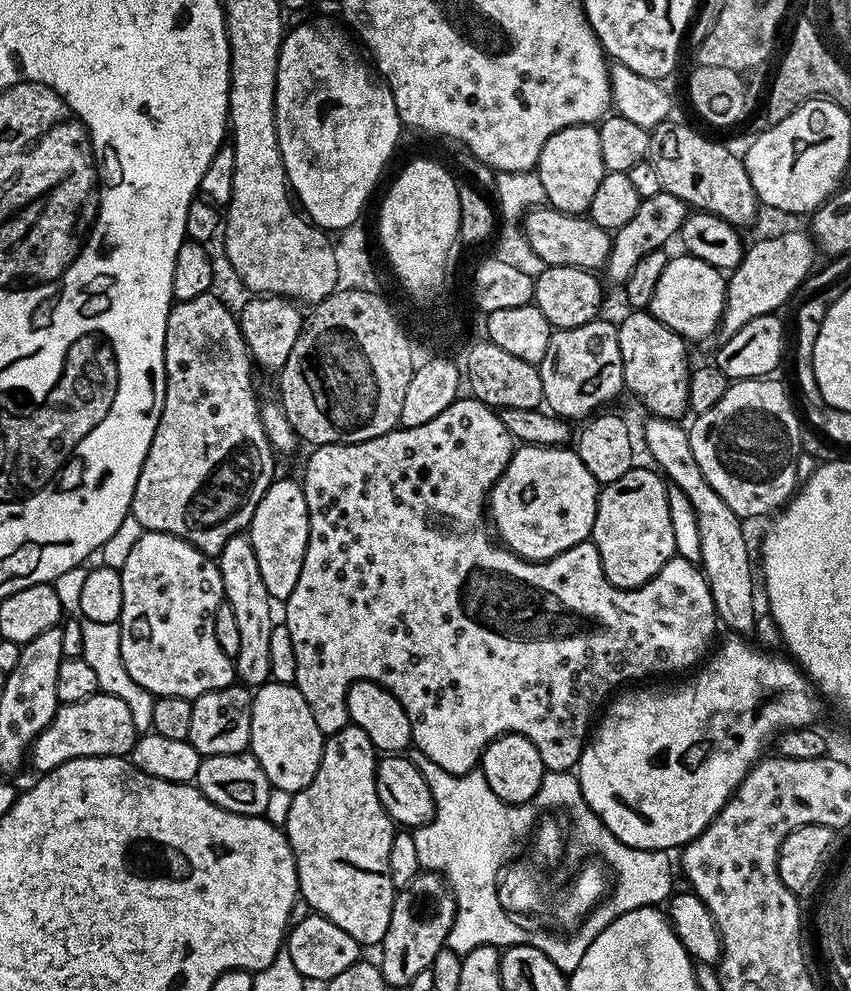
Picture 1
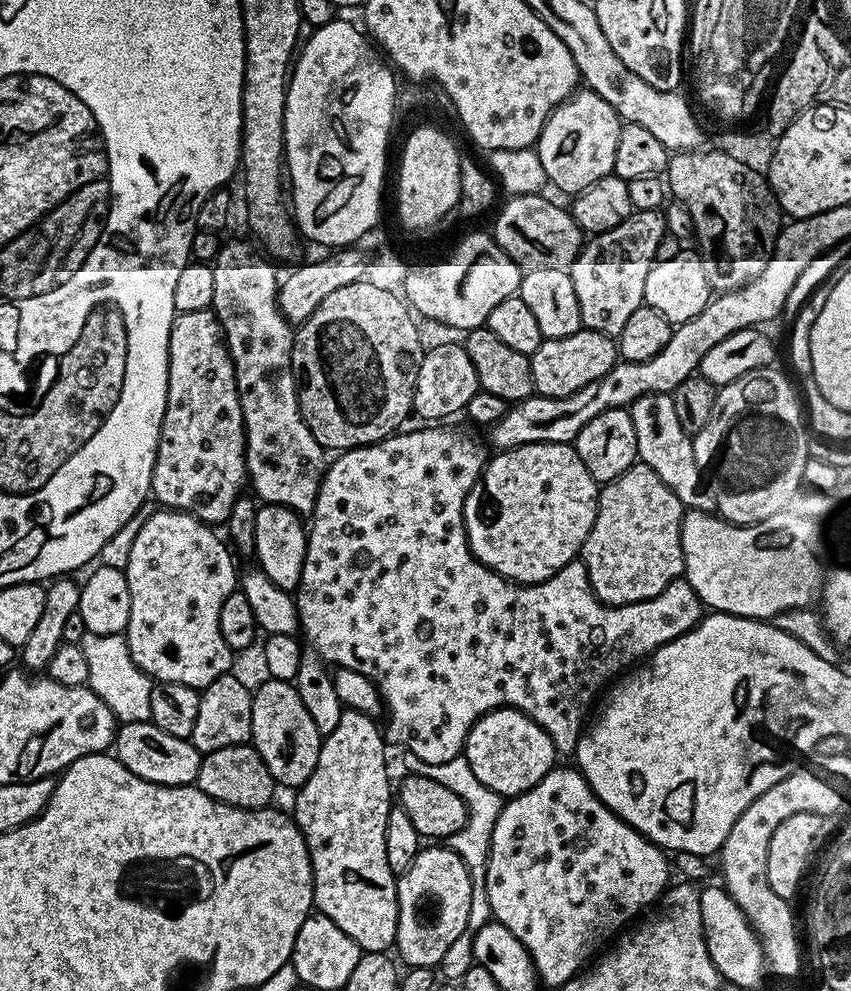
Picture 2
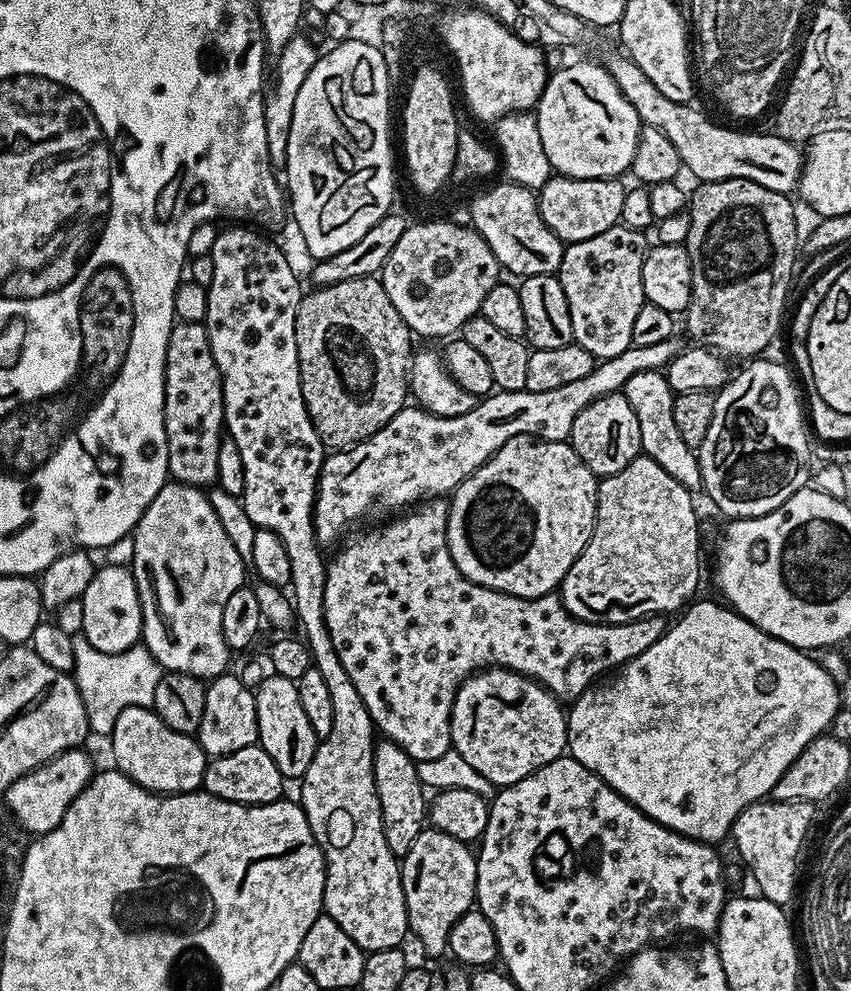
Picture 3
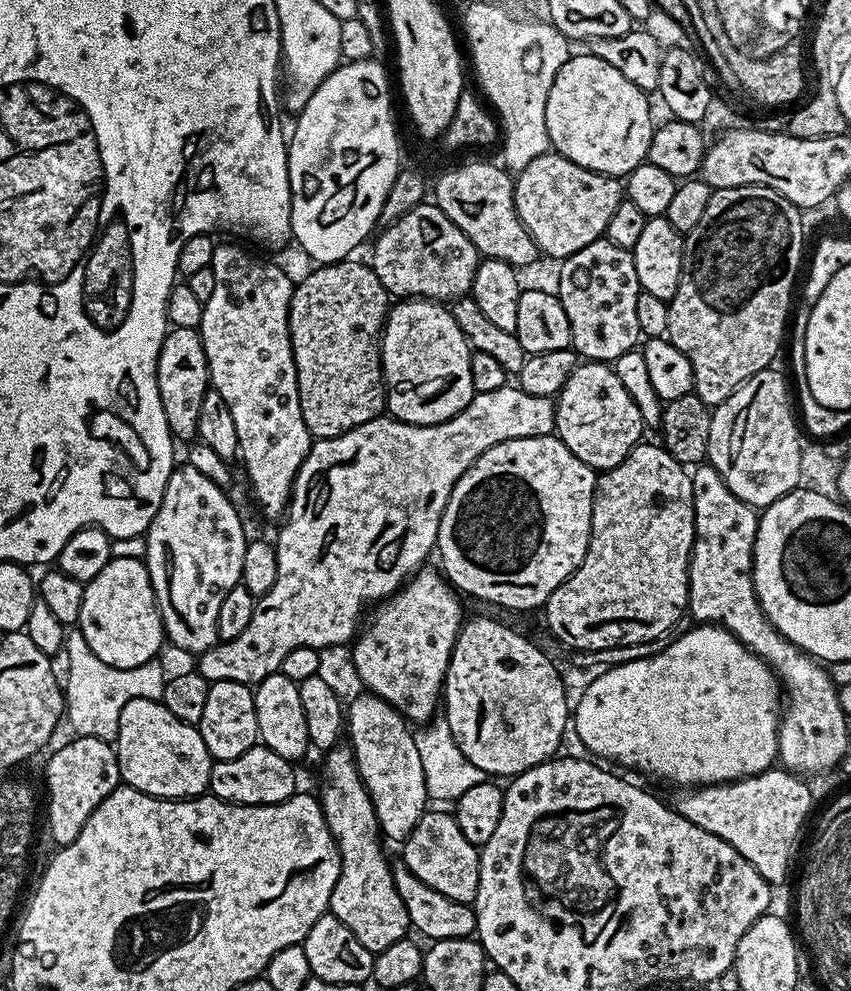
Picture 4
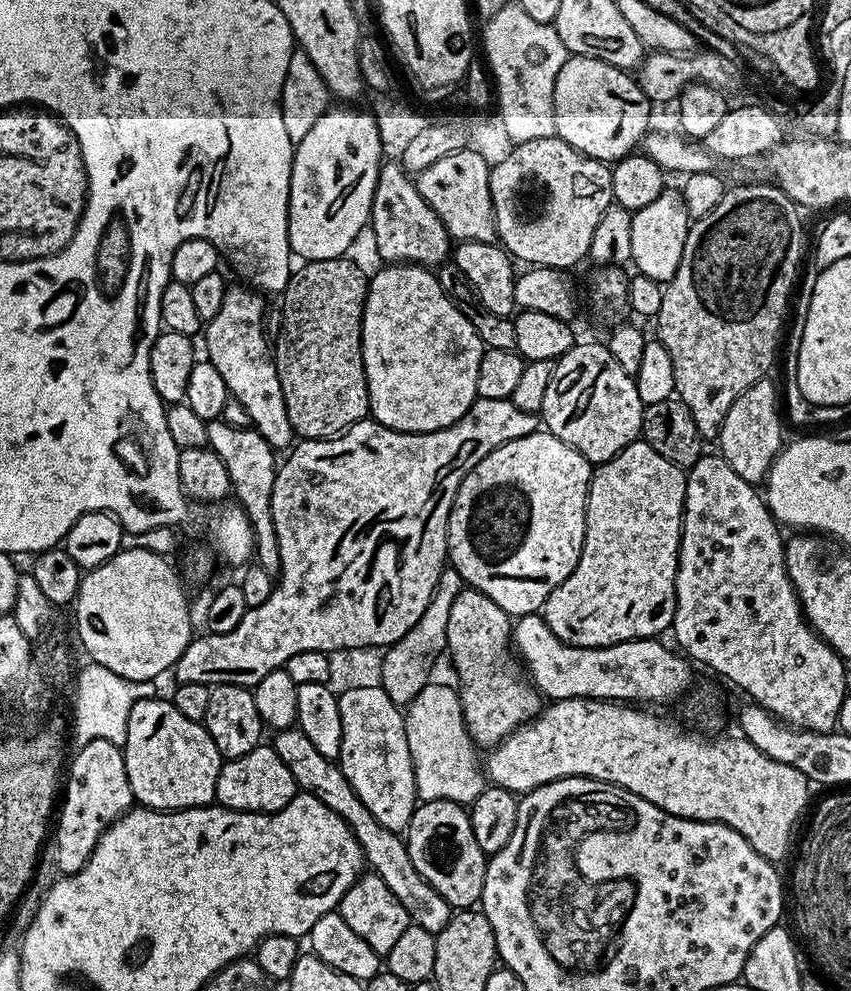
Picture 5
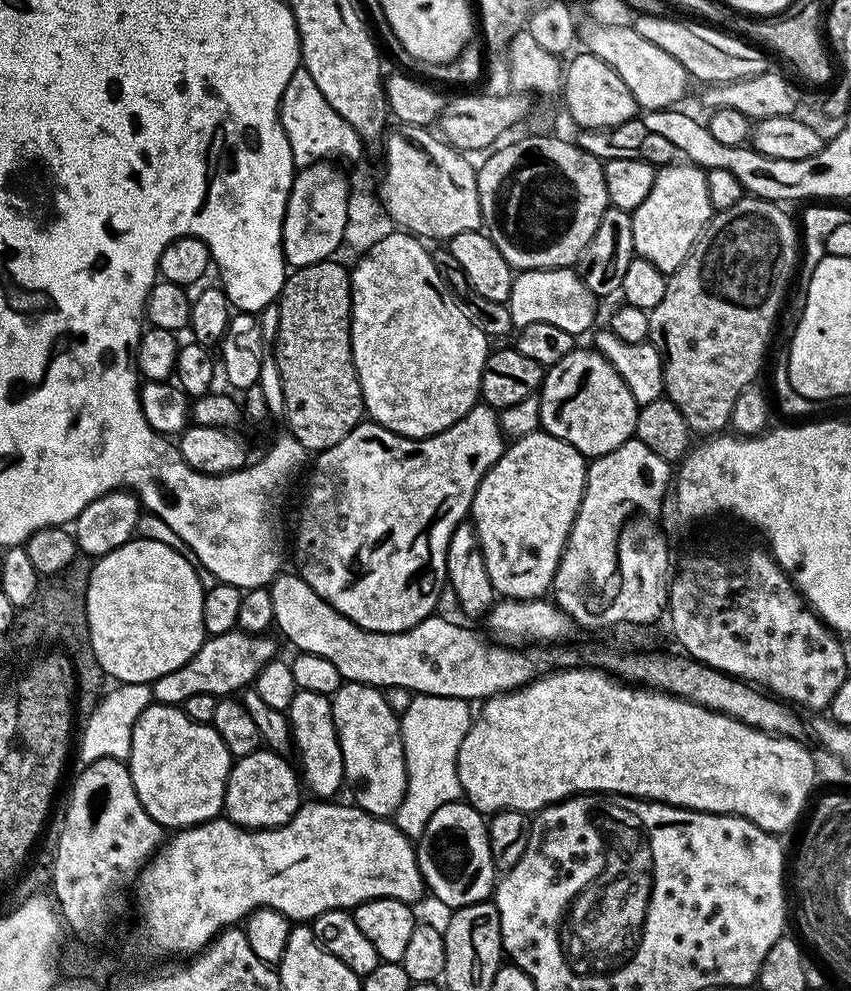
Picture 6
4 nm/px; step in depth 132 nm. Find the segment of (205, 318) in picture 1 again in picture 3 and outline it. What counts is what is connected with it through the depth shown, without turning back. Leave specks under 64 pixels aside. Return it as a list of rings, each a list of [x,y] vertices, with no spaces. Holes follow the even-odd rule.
[[[177,323],[168,339],[164,359],[164,429],[169,477],[193,486],[213,483],[218,474],[218,450],[225,431],[224,399],[220,371],[212,357],[203,323]]]

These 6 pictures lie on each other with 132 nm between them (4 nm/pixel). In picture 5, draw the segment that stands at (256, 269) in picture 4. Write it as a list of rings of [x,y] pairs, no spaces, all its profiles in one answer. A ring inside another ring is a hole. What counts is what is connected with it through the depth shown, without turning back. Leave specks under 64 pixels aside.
[[[229,287],[226,298],[222,298],[222,310],[218,310],[203,329],[202,341],[208,347],[206,358],[218,369],[218,374],[222,374],[229,397],[244,407],[247,423],[262,434],[272,448],[284,450],[293,443],[294,433],[286,414],[286,398],[282,398],[282,386],[278,382],[270,332],[268,336],[264,329],[265,297],[251,287],[240,287],[244,288]]]

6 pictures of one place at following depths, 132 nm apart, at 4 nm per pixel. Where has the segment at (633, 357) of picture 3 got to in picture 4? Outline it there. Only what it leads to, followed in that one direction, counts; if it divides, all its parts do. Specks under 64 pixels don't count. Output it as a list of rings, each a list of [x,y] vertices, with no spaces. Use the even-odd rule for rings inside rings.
[[[505,386],[489,392],[477,392],[461,412],[454,418],[450,418],[441,424],[407,424],[401,420],[392,419],[391,415],[381,414],[375,416],[370,422],[358,426],[349,432],[343,432],[341,436],[320,438],[312,445],[312,449],[306,454],[298,474],[294,478],[292,496],[288,500],[288,511],[282,517],[279,525],[280,533],[274,539],[276,549],[276,561],[278,562],[278,574],[274,578],[274,586],[265,596],[259,597],[254,606],[254,614],[250,614],[250,626],[238,634],[238,638],[216,643],[212,648],[199,653],[198,671],[202,678],[210,682],[242,682],[249,686],[255,686],[265,680],[270,674],[280,671],[282,658],[290,654],[290,650],[299,648],[314,648],[321,650],[336,645],[347,645],[357,635],[360,615],[364,612],[364,604],[375,605],[387,597],[392,597],[400,591],[420,569],[425,567],[424,559],[433,555],[436,548],[436,539],[440,529],[440,519],[446,510],[446,502],[462,474],[479,458],[486,450],[494,445],[501,444],[514,438],[530,438],[531,436],[551,436],[556,430],[556,401],[551,396],[539,396],[538,394],[526,394],[518,386]]]

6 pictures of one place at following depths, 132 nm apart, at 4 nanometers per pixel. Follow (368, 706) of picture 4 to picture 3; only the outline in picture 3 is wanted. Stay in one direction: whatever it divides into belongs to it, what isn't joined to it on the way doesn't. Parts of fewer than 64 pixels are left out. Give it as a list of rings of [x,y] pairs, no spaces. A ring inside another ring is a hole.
[[[387,738],[375,745],[372,754],[372,769],[376,779],[376,793],[380,803],[380,813],[384,819],[384,837],[390,850],[398,858],[403,858],[414,846],[414,838],[426,828],[425,785],[420,783],[420,769],[417,761],[406,755],[403,748]]]

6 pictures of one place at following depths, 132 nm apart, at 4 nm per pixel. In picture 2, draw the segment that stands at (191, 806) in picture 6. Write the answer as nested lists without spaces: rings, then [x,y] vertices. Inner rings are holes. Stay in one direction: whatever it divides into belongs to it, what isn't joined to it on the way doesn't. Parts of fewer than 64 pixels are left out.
[[[139,720],[133,724],[121,723],[117,727],[114,755],[131,772],[138,774],[138,778],[155,784],[195,785],[202,759],[202,754],[192,745],[191,740],[174,738],[174,734],[166,734],[166,730],[147,720]]]

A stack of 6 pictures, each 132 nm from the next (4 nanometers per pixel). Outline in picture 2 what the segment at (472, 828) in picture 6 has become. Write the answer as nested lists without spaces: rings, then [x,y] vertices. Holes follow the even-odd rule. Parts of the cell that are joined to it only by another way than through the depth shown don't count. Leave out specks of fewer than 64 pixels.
[[[424,846],[414,858],[410,870],[403,872],[397,879],[396,893],[398,894],[398,930],[394,948],[395,951],[400,951],[399,959],[401,961],[404,959],[409,969],[416,967],[435,969],[439,965],[442,954],[450,950],[450,946],[459,936],[469,931],[468,919],[472,901],[471,871],[464,865],[462,858],[458,858],[453,848]]]

